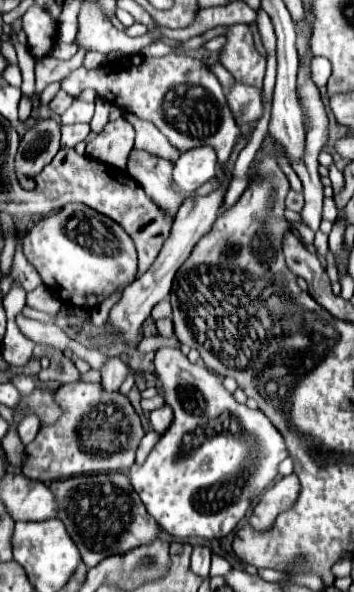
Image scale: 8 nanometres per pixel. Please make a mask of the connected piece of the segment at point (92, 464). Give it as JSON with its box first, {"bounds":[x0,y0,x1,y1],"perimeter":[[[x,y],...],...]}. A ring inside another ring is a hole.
{"bounds":[22,383,144,483],"perimeter":[[[64,383],[54,393],[54,401],[62,409],[62,417],[50,425],[42,425],[36,439],[26,447],[28,461],[22,467],[26,477],[42,483],[68,479],[90,471],[130,469],[136,449],[144,437],[144,427],[130,399],[120,391],[108,393],[100,383]],[[86,427],[86,433],[80,431]]]}

